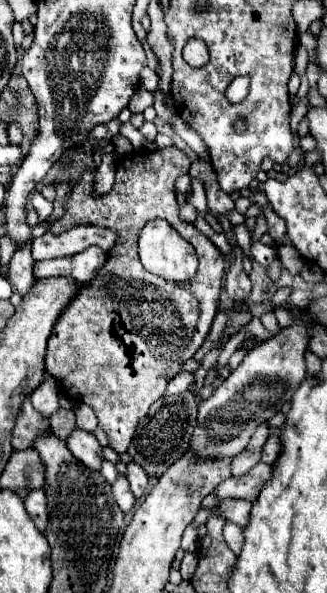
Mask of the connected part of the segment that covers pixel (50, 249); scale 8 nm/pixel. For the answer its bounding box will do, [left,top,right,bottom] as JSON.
[32,225,118,259]

